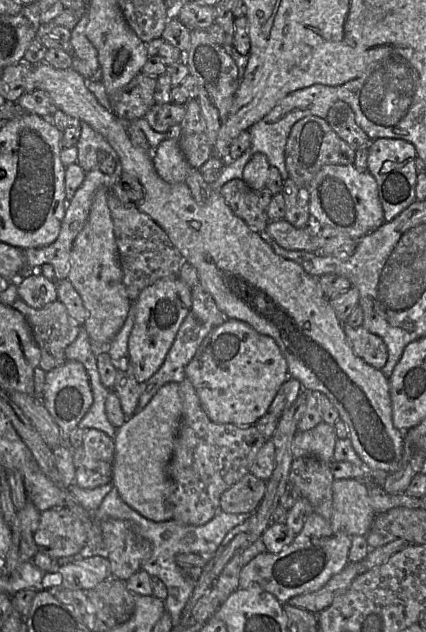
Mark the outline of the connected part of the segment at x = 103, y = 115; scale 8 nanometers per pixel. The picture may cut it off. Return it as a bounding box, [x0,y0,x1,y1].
[32,61,404,472]

